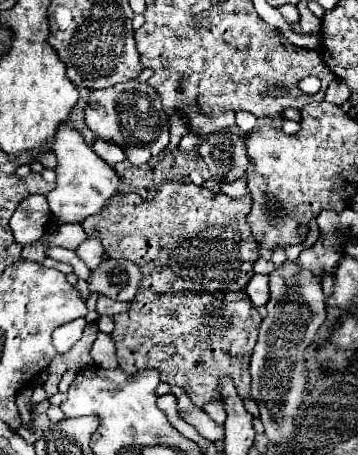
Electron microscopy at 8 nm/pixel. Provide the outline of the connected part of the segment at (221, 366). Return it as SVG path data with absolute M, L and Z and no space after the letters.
M139 290L135 298L131 300L131 308L123 314L117 314L115 318L115 330L111 332L111 338L117 346L117 360L119 368L125 374L137 374L139 370L157 370L161 382L167 382L169 386L187 388L193 404L201 408L207 402L219 400L217 382L221 376L231 376L239 396L245 402L245 408L259 416L257 402L251 400L251 376L249 376L249 360L251 350L257 342L257 332L261 324L261 316L257 308L251 304L249 296L245 292L229 292L229 294L153 294L149 290Z

